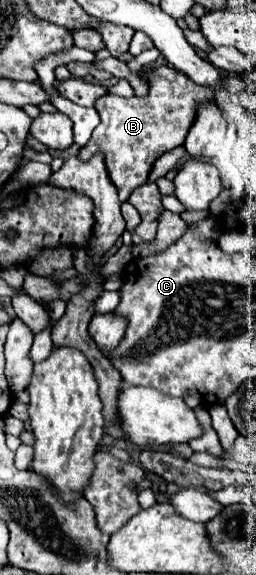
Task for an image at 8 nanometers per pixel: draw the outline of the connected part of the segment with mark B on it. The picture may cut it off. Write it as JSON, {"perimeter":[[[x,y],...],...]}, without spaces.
{"perimeter":[[[168,65],[148,69],[146,83],[146,97],[120,97],[106,93],[96,101],[94,107],[100,113],[100,125],[92,131],[90,141],[80,153],[82,157],[90,157],[96,151],[104,153],[108,173],[120,193],[120,201],[126,201],[132,189],[148,181],[150,169],[162,153],[184,143],[196,121],[198,107],[212,99],[210,89],[196,85],[188,75]]]}

